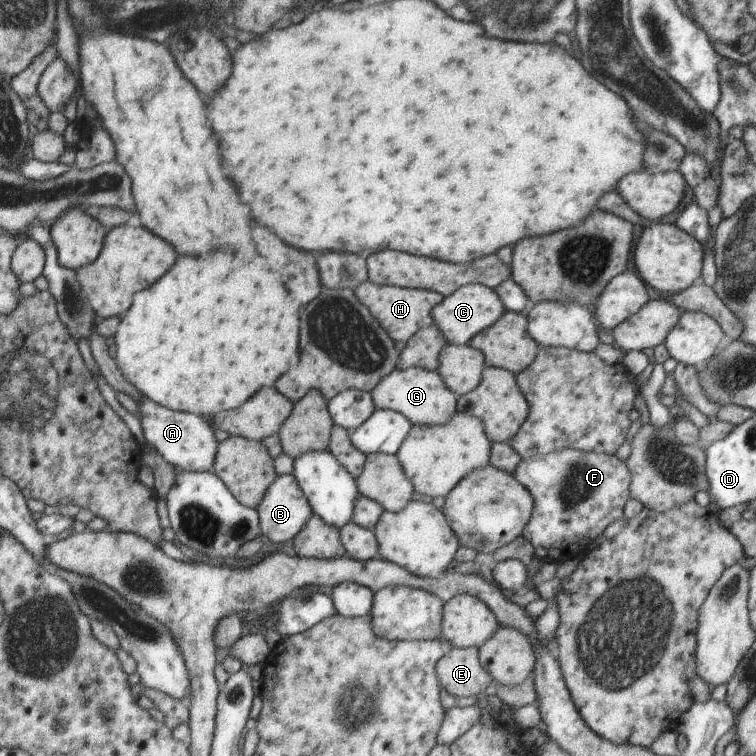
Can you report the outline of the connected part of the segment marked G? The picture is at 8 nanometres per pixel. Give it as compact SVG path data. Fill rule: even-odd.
M421 367L397 369L384 376L369 392L375 409L391 409L401 413L413 425L440 425L453 418L455 412L455 394L444 381L440 373Z

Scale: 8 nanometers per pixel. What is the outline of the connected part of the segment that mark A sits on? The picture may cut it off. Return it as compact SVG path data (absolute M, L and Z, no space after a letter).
M143 396L135 402L140 411L140 422L147 444L155 447L167 462L181 471L213 471L219 443L213 434L214 423L201 415L174 411Z

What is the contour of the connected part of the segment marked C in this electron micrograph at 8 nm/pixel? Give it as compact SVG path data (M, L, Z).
M469 283L457 287L456 291L441 299L441 302L432 308L432 322L440 329L449 344L467 345L472 336L491 327L503 315L503 305L494 288L479 283Z

